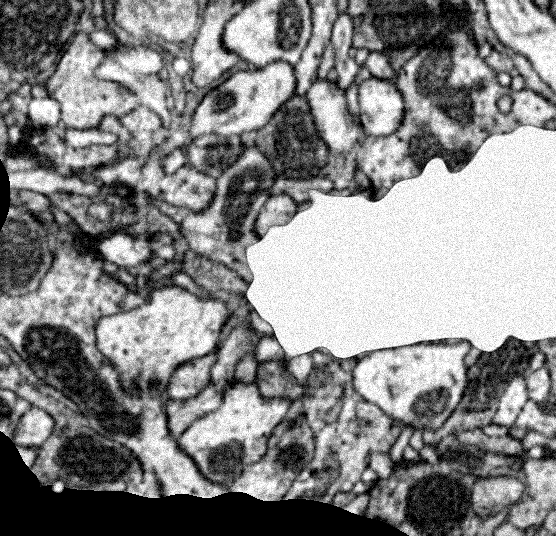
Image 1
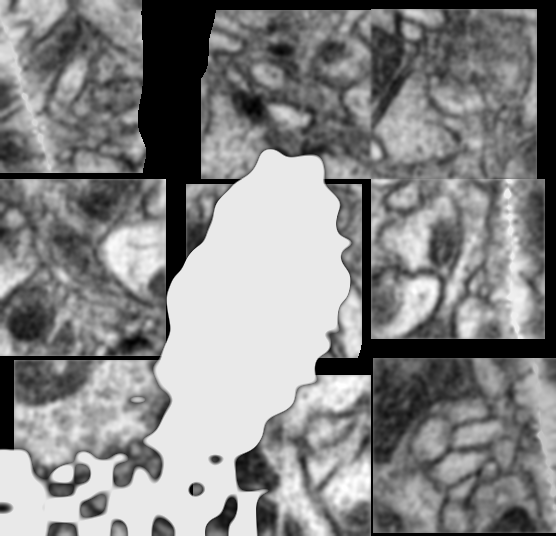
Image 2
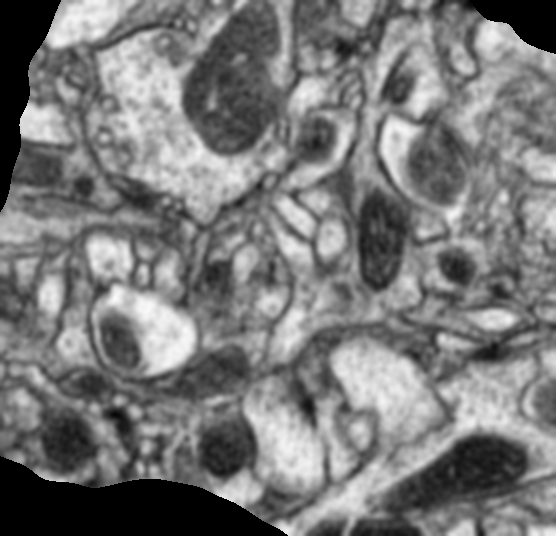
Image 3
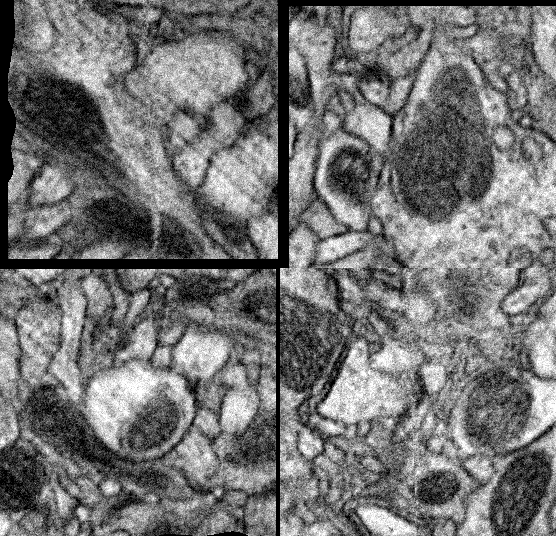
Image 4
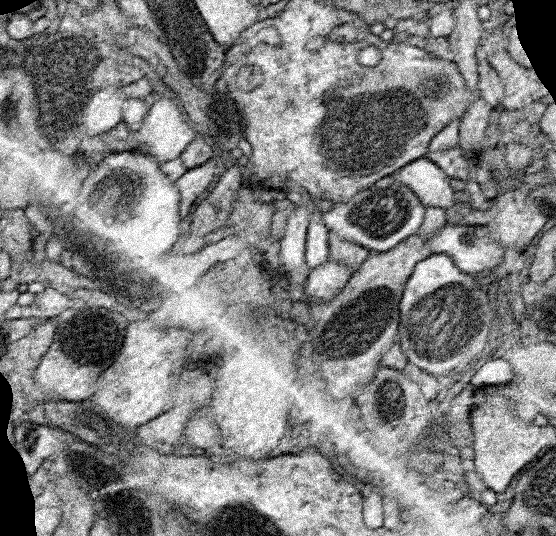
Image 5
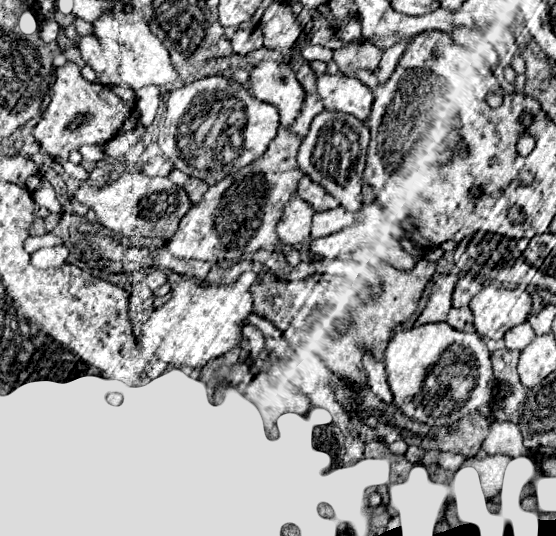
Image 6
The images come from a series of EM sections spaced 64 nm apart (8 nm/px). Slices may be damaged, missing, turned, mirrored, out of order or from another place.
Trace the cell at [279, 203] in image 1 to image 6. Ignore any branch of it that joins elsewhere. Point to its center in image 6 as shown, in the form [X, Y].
[294, 228]

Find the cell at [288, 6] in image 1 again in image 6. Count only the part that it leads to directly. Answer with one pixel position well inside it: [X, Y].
[275, 83]

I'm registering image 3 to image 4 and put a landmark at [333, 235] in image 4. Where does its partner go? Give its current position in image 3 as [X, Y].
[305, 206]

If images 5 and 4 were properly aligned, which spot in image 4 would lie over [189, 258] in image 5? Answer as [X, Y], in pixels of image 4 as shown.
[74, 364]

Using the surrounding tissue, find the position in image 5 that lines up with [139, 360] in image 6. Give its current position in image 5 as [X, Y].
[244, 460]

